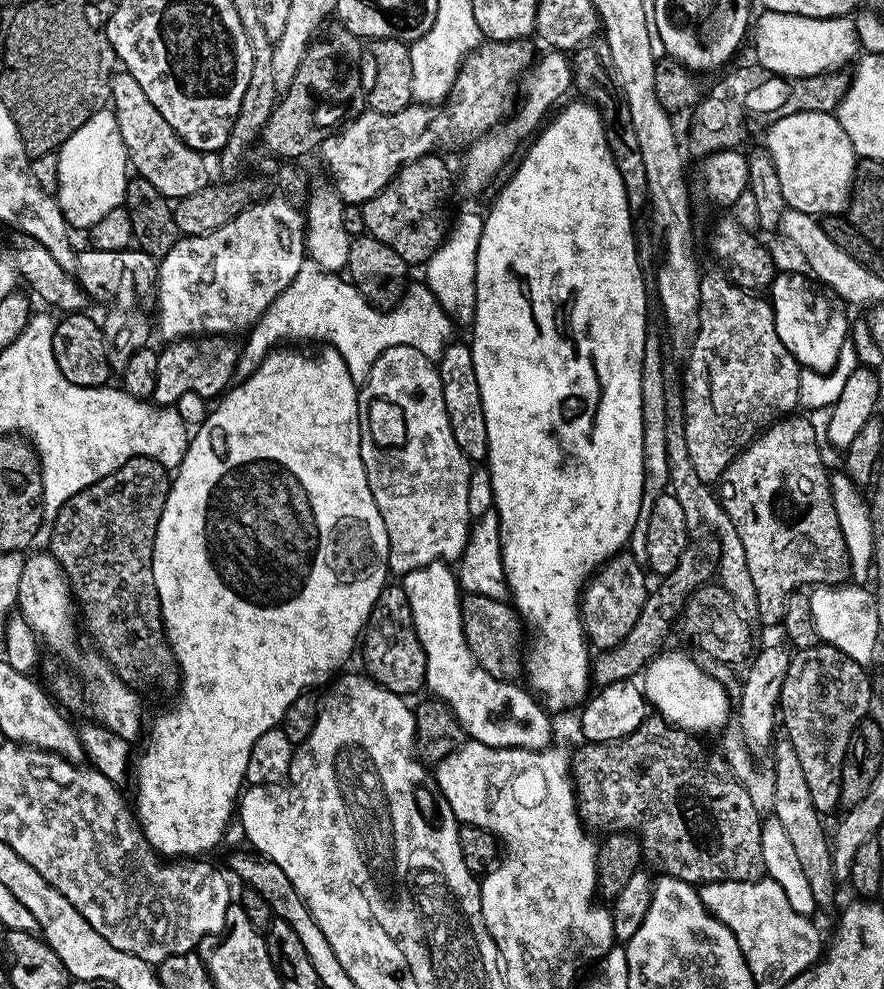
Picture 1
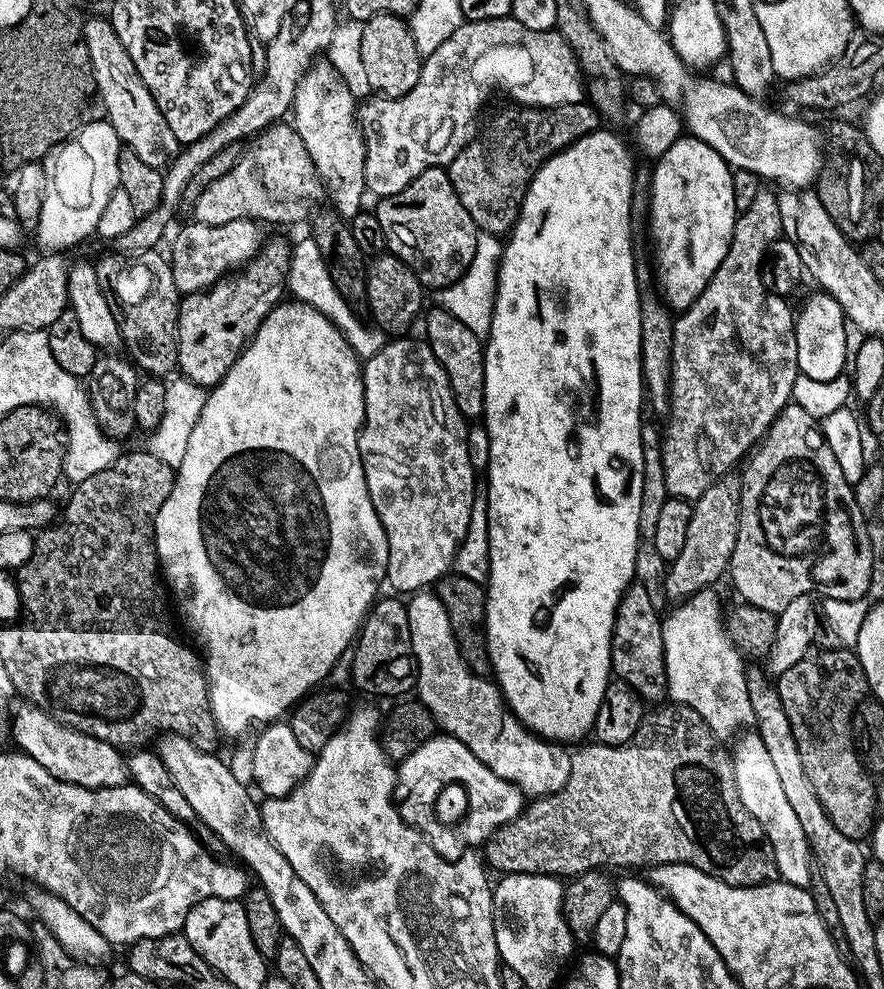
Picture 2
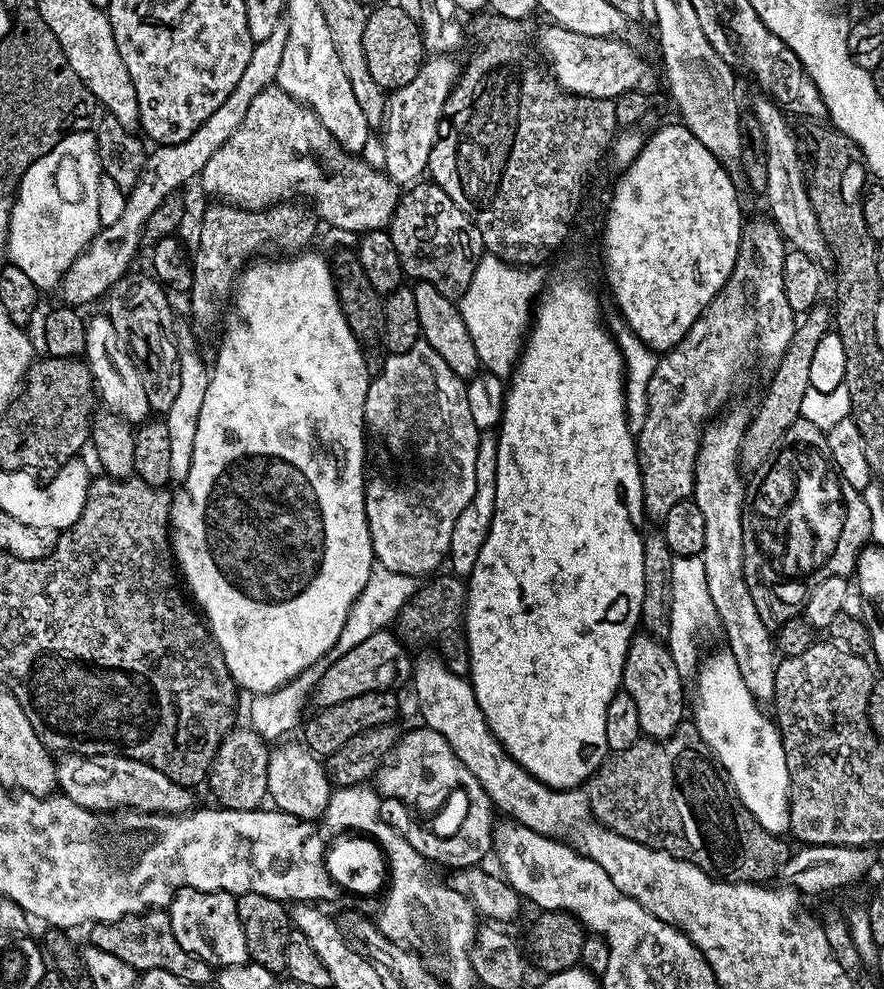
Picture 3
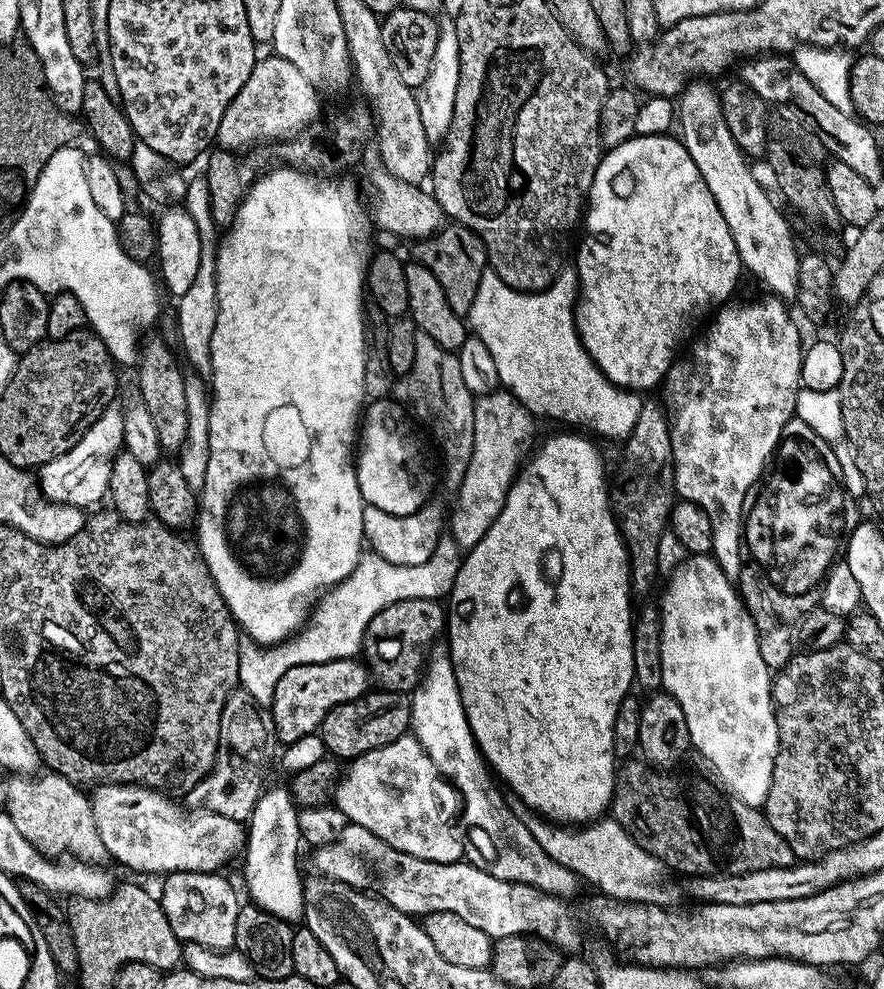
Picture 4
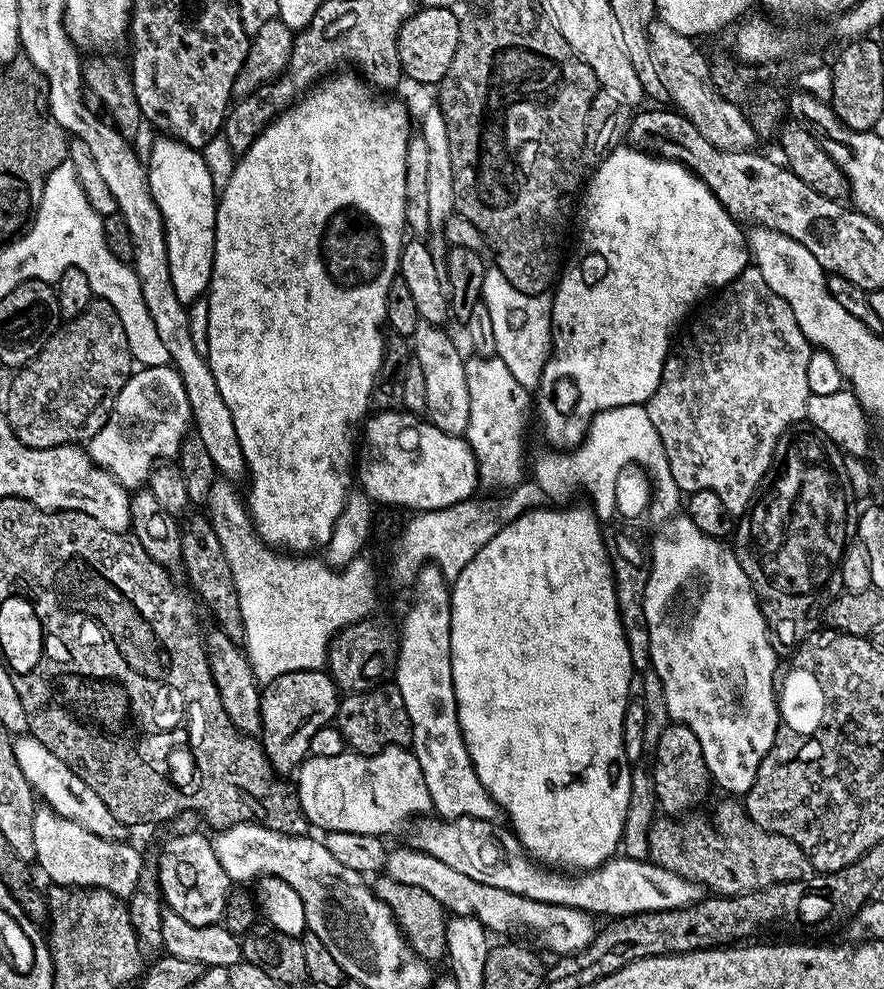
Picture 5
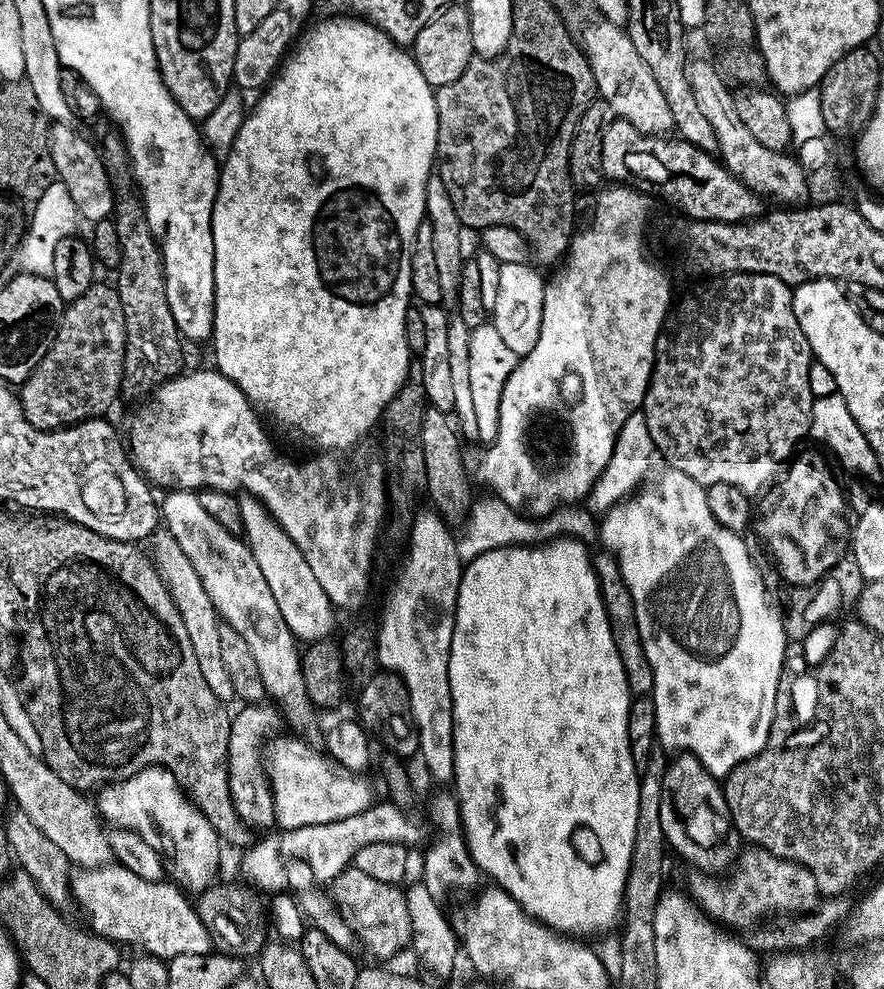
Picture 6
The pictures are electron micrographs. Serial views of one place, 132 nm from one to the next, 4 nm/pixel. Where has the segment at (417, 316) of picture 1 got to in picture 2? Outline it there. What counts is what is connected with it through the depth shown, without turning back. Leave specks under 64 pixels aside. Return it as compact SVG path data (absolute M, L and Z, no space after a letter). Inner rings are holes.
M311 238L295 241L292 244L292 257L290 258L290 270L288 271L287 291L293 301L301 304L309 304L314 310L321 312L346 338L346 342L355 350L361 361L370 359L386 343L386 337L379 328L371 323L359 320L355 316L353 305L349 304L342 294L338 294L338 286L334 286L334 278L330 278L330 270L326 270L326 262L322 262L322 254L318 254L318 246L314 246Z

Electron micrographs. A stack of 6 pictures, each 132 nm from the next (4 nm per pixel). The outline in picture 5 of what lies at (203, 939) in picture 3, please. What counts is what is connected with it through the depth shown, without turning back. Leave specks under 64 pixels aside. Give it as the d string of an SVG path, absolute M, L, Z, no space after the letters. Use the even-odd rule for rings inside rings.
M196 831L190 834L169 835L169 840L164 844L164 853L159 853L160 890L163 896L163 903L167 911L178 914L190 926L210 926L223 921L226 902L229 892L233 891L233 880L227 876L226 870L222 868L218 858L215 857L214 846L208 836L203 836L203 831Z

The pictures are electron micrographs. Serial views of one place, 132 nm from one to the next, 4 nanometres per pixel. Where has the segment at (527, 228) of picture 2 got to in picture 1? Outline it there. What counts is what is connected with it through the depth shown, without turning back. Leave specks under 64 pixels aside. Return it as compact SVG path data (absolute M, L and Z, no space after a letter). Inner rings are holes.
M565 103L551 117L552 124L550 120L539 129L538 135L531 141L533 144L529 146L524 161L517 166L516 173L509 178L508 185L497 194L492 209L484 216L484 229L478 242L476 270L478 318L470 325L474 374L478 378L478 390L482 390L482 410L488 435L486 467L492 475L494 511L500 519L504 573L511 603L519 612L521 621L531 631L532 628L536 631L536 637L533 640L531 637L522 668L526 673L526 680L528 676L527 683L531 691L548 710L568 708L576 703L579 705L589 695L590 645L584 635L584 622L580 619L580 597L592 573L602 567L611 556L619 556L625 551L634 530L634 522L638 522L638 510L642 506L644 489L642 362L644 343L650 331L648 292L644 289L644 276L640 273L640 260L636 257L636 240L632 237L634 213L628 209L622 174L618 174L618 166L614 166L602 118L593 104L579 103Z

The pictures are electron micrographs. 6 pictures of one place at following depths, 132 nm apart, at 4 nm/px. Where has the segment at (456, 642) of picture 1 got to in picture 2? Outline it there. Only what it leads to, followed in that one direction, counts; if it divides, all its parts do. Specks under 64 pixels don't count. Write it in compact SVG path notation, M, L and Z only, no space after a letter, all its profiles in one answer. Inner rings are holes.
M421 590L407 601L407 605L412 649L416 659L415 691L418 693L420 703L426 705L430 714L436 719L437 725L447 735L458 738L458 742L462 742L462 746L468 747L470 754L478 758L478 762L490 766L490 770L494 770L498 778L519 788L525 797L551 796L562 786L566 786L566 778L570 776L570 762L572 761L569 749L564 749L567 747L559 743L549 742L529 728L525 728L524 723L508 709L508 703L504 701L504 695L500 693L495 683L483 676L476 676L468 669L460 648L456 645L456 636L452 633L446 606L442 606L435 591Z

